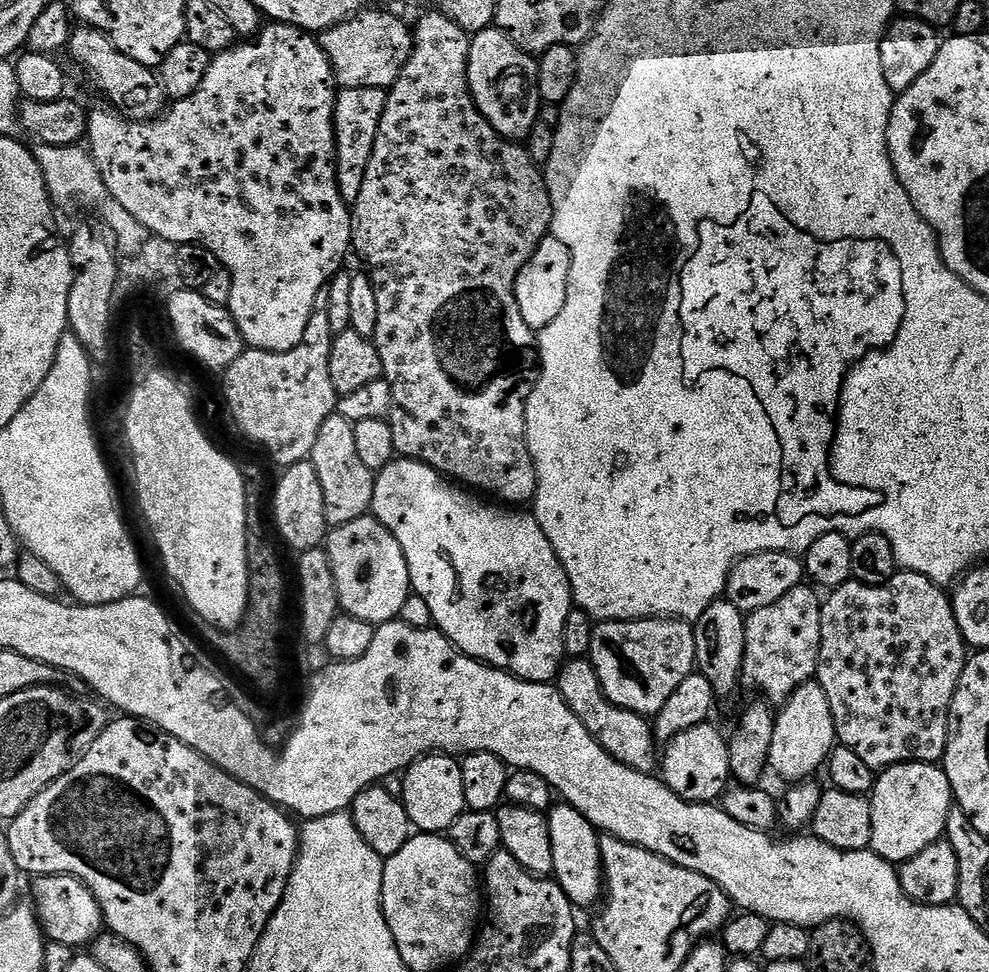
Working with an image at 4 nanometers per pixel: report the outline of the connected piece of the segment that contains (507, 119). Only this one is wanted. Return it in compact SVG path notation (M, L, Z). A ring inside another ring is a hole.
M493 26L475 33L468 55L468 88L476 109L490 122L499 136L513 142L523 141L541 119L542 101L536 83L537 61L521 50L499 28Z

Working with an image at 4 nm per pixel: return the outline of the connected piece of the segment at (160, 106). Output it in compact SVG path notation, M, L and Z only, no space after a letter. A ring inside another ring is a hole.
M87 26L73 27L66 52L88 71L89 78L108 95L107 103L121 116L130 120L154 120L165 111L166 97L159 75L118 51L104 32Z

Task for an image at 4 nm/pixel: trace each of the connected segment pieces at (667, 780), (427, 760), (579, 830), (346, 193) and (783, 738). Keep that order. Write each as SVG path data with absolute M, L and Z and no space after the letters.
M705 722L688 730L682 730L672 740L667 741L662 748L662 768L663 764L664 783L670 790L674 790L674 794L695 804L719 801L730 784L728 740L712 725L712 722Z
M452 754L421 756L403 773L404 809L413 829L420 834L444 834L466 811L462 794L462 770L460 760Z
M563 802L553 803L546 819L554 858L552 867L554 879L573 906L577 909L588 908L596 899L597 903L602 896L602 880L600 884L601 837L585 816L578 814L578 810L574 810Z
M340 88L334 106L334 134L336 135L336 181L342 198L348 205L355 205L362 194L362 182L366 166L374 150L374 138L378 138L378 122L386 110L388 94L382 88Z
M814 678L806 681L788 696L775 713L775 718L774 738L770 742L768 755L771 771L776 771L784 780L804 780L819 768L821 771L837 743L830 702L826 702L826 690L822 690Z

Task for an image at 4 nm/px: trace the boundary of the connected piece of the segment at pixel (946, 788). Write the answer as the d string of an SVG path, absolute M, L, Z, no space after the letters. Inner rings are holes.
M896 764L875 777L870 793L872 806L871 851L893 866L920 854L945 835L948 813L953 811L952 787L943 767L934 764Z

